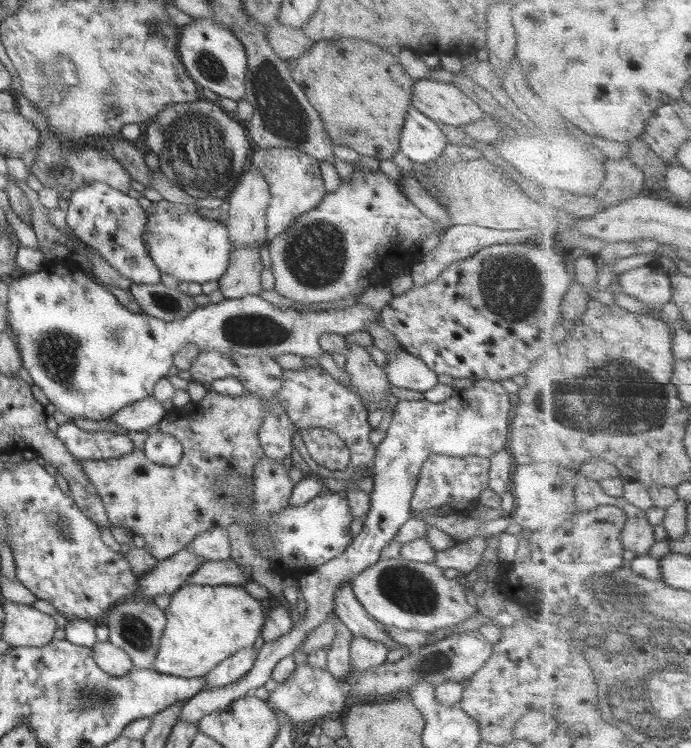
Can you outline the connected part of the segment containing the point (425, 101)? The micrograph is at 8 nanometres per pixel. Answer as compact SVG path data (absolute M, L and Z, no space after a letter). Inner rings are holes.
M418 79L413 84L411 104L422 114L428 116L438 123L450 124L450 126L461 127L476 120L485 118L485 112L478 104L470 99L464 92L456 87L456 84L445 83L431 79Z

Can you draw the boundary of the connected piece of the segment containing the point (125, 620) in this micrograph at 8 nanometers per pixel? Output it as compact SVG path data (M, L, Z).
M128 598L128 601L122 600L107 612L106 618L109 628L109 641L122 648L128 654L130 660L139 669L150 669L154 666L158 649L160 649L161 636L165 629L167 618L165 611L158 609L152 598Z

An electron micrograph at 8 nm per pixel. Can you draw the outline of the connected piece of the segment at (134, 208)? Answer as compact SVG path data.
M93 182L74 190L66 211L66 224L81 242L103 256L122 276L136 284L158 284L162 273L150 258L144 244L147 225L145 210L138 203L138 195L124 193L105 182Z

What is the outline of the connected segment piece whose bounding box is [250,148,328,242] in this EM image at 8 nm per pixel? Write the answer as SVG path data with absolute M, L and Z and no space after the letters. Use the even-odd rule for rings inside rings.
M295 148L258 149L252 154L250 164L258 166L258 171L268 183L271 199L266 211L266 242L279 238L296 217L316 207L328 193L321 177L319 161L304 151Z

